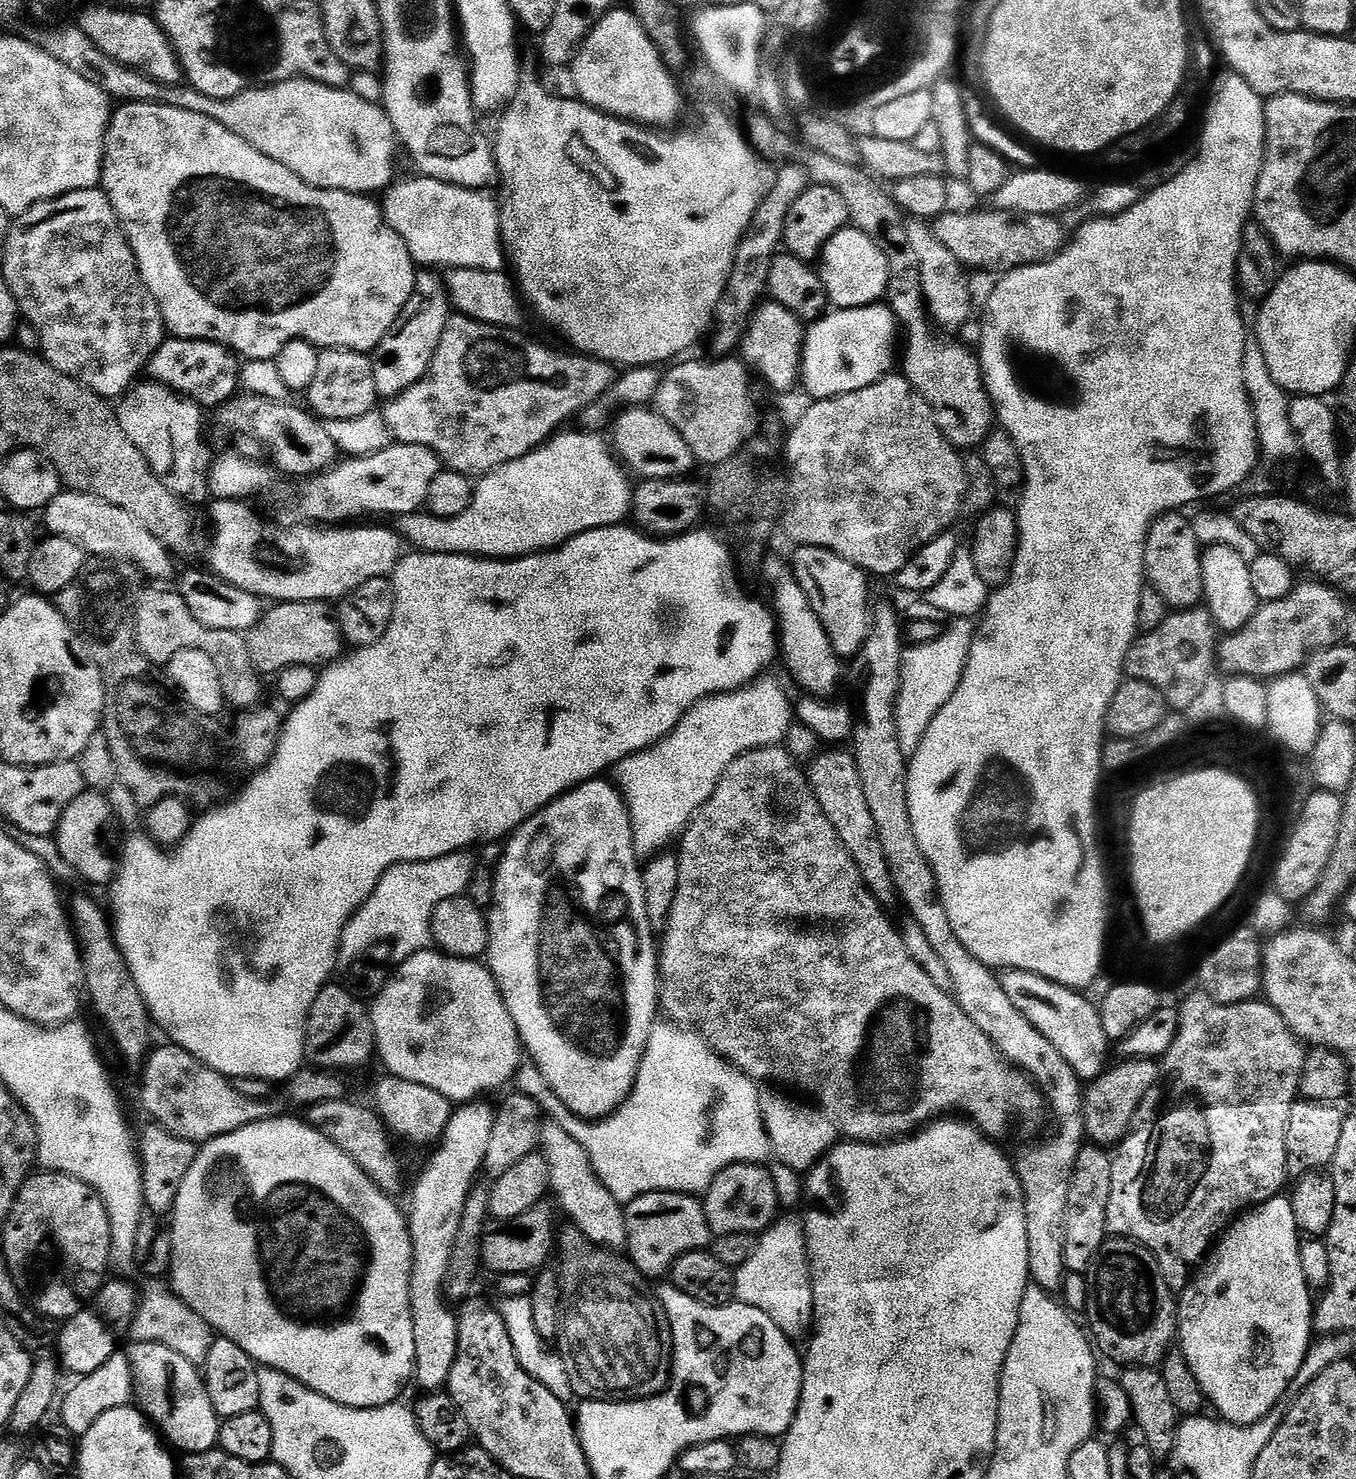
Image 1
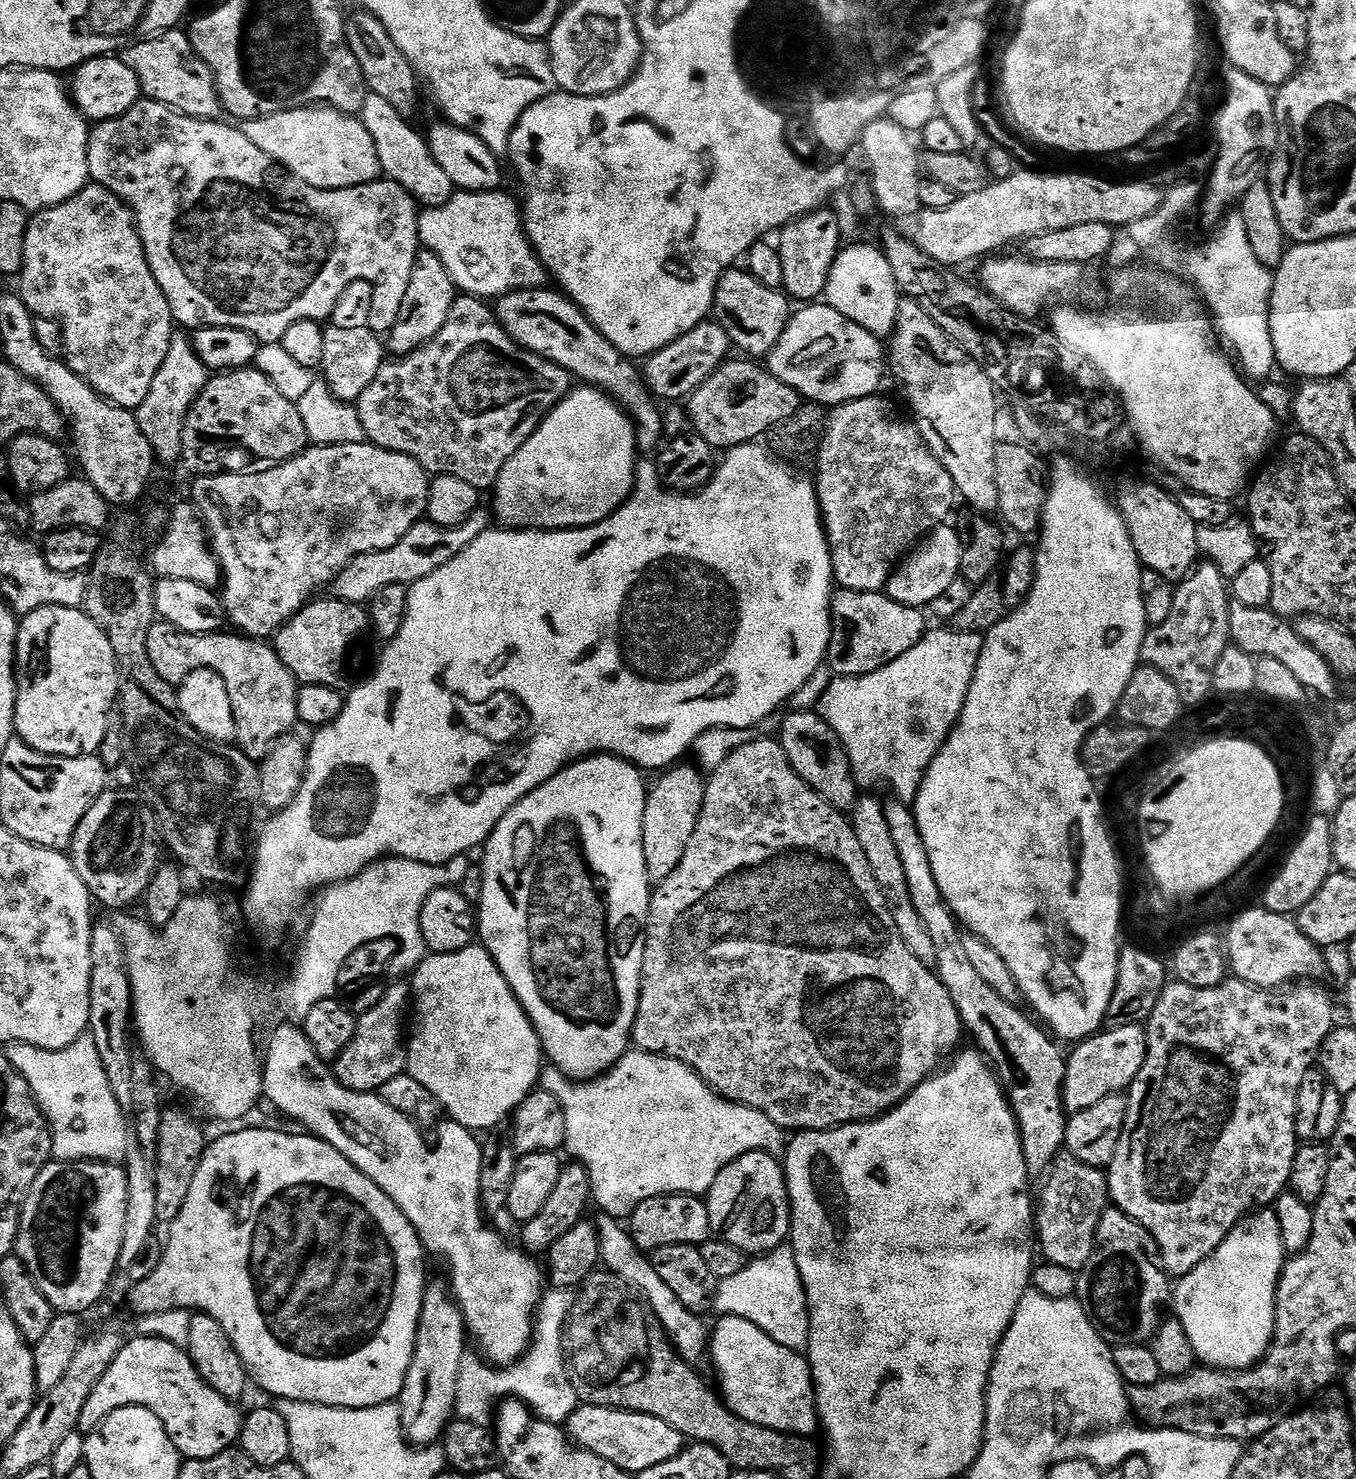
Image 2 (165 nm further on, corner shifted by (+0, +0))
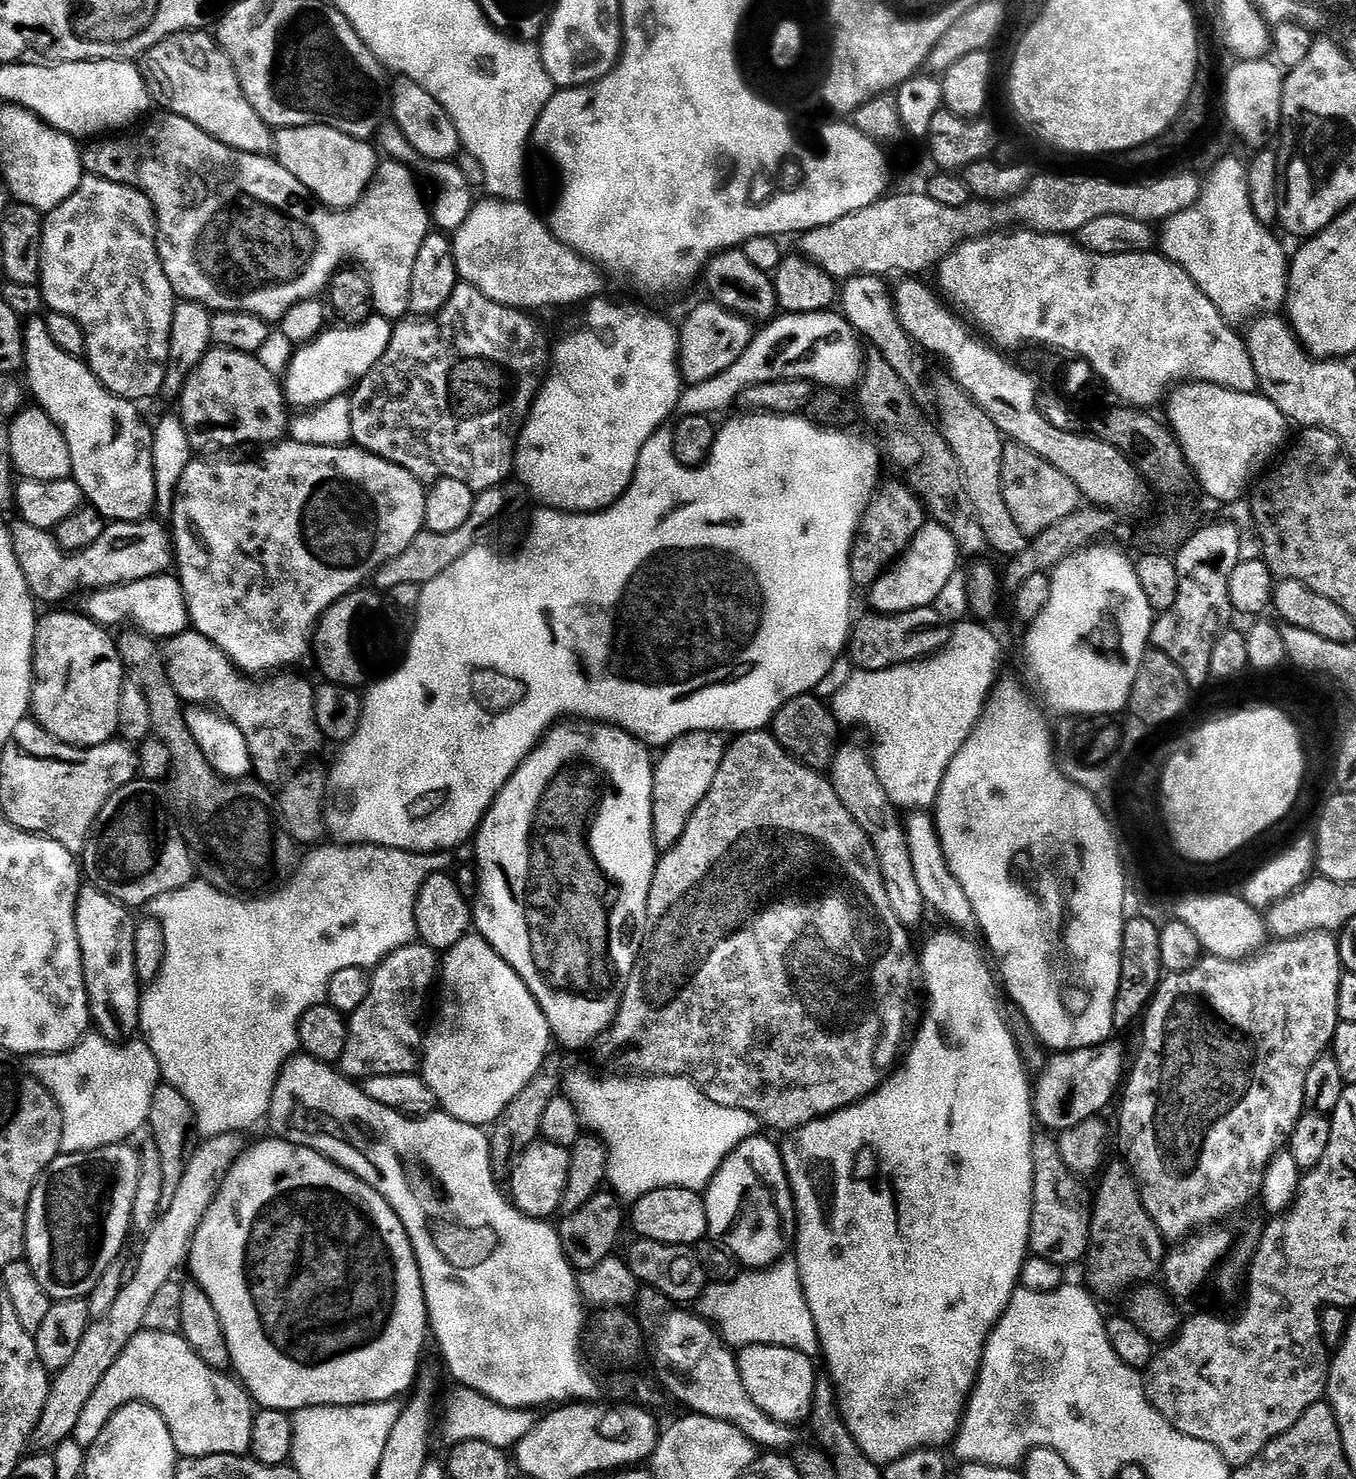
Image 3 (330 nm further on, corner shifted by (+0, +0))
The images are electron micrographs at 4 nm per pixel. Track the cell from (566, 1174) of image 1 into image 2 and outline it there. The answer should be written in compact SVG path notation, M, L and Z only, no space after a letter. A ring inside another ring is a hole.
M603 1214L597 1215L597 1217L595 1217L594 1223L600 1243L600 1264L607 1271L613 1272L618 1278L622 1278L622 1282L626 1282L643 1296L644 1301L654 1310L658 1322L662 1322L668 1340L678 1355L690 1365L699 1365L699 1360L703 1356L705 1359L710 1352L709 1325L704 1325L700 1321L703 1319L697 1313L686 1310L686 1306L682 1306L681 1300L666 1287L666 1282L662 1282L661 1276L654 1271L649 1253L637 1246L631 1231L621 1221Z

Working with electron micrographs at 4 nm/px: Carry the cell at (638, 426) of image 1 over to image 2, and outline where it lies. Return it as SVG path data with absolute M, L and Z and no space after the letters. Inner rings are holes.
M548 286L527 288L517 292L508 292L505 296L499 297L495 301L494 311L500 327L506 330L508 337L519 348L525 348L526 351L532 352L535 356L540 356L543 360L554 362L562 370L569 372L581 385L596 388L604 393L609 400L619 404L627 412L629 420L635 425L637 449L644 454L655 453L661 447L662 440L660 441L660 438L662 439L665 435L664 416L662 415L661 405L657 403L644 384L641 369L637 365L635 368L632 365L635 363L629 357L623 356L618 349L610 346L610 342L606 342L606 338L602 338L602 334L590 322L590 318L586 318L583 310L569 296L565 296L559 290L551 292L550 288Z

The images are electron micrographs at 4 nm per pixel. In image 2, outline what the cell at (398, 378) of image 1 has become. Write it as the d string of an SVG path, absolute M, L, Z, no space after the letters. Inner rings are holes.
M421 250L416 256L414 270L410 270L410 287L406 290L406 298L402 302L402 311L398 314L398 322L394 322L392 331L387 333L386 348L393 357L403 358L428 344L446 326L446 318L454 306L458 289L450 278L446 266L442 266L442 258L438 254Z

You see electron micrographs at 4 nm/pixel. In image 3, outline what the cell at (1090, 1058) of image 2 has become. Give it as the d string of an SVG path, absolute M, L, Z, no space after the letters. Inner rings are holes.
M1116 1042L1099 1044L1095 1048L1079 1048L1074 1052L1052 1054L1049 1057L1048 1065L1041 1070L1040 1077L1035 1077L1032 1094L1032 1110L1041 1129L1052 1134L1065 1132L1078 1126L1078 1122L1097 1119L1101 1115L1100 1111L1108 1103L1117 1099L1118 1094L1113 1092L1112 1088L1118 1093L1121 1091L1124 1080L1124 1077L1122 1078L1124 1060Z

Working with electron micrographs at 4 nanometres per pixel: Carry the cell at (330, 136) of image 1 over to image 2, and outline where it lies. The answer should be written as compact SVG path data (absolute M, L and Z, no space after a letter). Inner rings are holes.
M313 106L259 116L243 121L242 131L246 138L250 138L250 142L254 142L254 146L258 146L258 150L262 150L271 160L288 169L293 176L315 188L362 186L381 175L378 150L374 150L374 138L370 138L370 130L366 130L364 123L355 115L339 112L337 108Z

